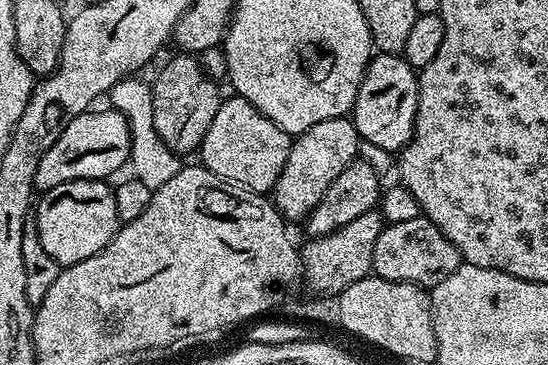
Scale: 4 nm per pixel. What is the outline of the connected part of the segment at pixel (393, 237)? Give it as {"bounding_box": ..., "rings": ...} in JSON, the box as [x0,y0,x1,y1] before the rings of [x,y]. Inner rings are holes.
{"bounding_box":[372,217,462,289],"rings":[[[418,217],[382,226],[379,241],[375,241],[372,274],[378,279],[416,283],[418,287],[432,289],[439,281],[447,281],[462,262],[461,251],[443,237],[441,230],[430,219]]]}

